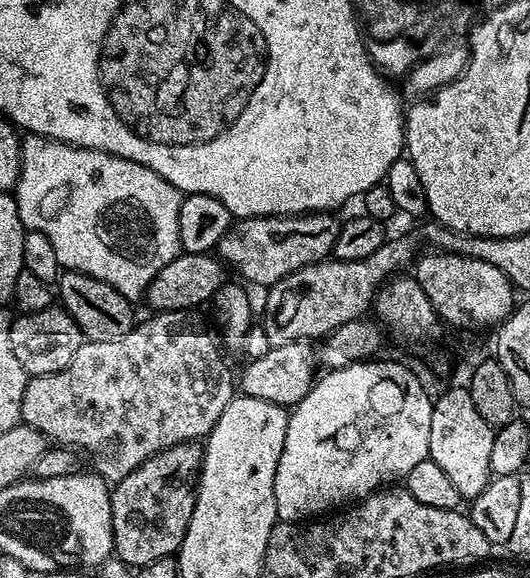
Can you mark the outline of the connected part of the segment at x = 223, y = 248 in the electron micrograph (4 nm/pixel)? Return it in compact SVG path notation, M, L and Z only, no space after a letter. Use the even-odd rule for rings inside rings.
M326 211L287 217L237 219L230 225L227 235L223 235L215 253L232 272L234 269L239 276L246 277L241 279L250 286L268 287L303 267L326 260L332 254L333 244L342 226L342 222L333 217L336 216Z

